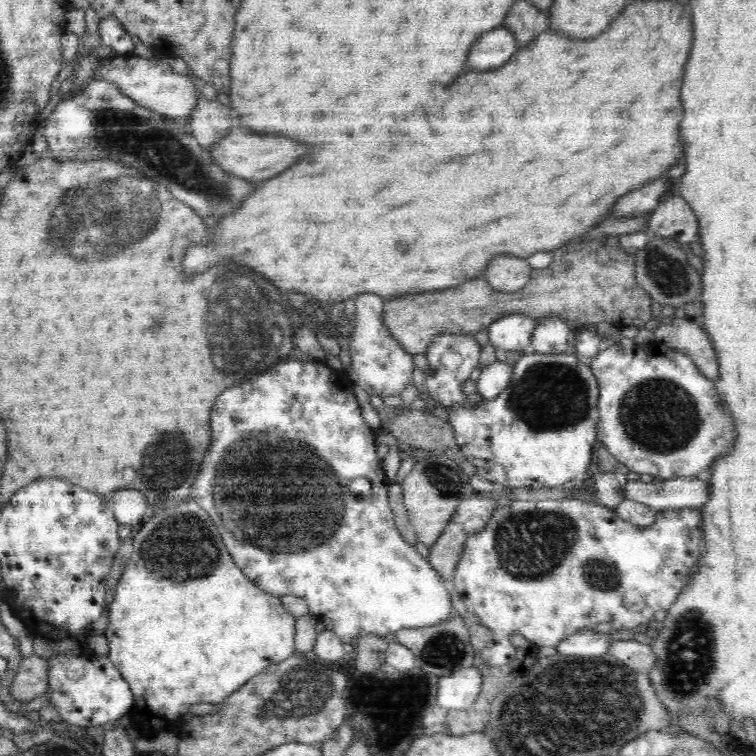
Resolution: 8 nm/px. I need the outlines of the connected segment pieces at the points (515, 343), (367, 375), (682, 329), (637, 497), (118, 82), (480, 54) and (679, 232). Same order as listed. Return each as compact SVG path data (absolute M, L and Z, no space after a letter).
M509 314L487 327L489 343L496 350L530 350L530 342L538 318L525 314Z
M358 294L355 300L355 320L349 336L350 363L355 372L355 382L366 394L376 394L381 398L401 395L412 382L415 361L402 345L390 335L384 323L384 301L377 294Z
M674 318L671 323L660 322L654 330L655 341L667 349L684 352L704 376L718 378L718 359L708 333L699 320Z
M696 476L674 478L660 483L651 481L628 481L621 493L626 500L633 500L656 509L678 510L680 508L697 508L703 505L709 497L707 488L709 482L698 479Z
M134 54L114 56L102 61L93 72L96 81L106 81L114 84L122 95L138 102L140 107L166 114L166 116L184 116L192 114L198 104L196 86L192 74L178 74L173 71L165 60L142 58Z
M502 26L485 32L472 46L468 64L478 70L500 68L514 56L520 46L510 29Z
M676 194L664 198L650 211L646 231L658 238L691 243L699 239L698 220L690 205Z

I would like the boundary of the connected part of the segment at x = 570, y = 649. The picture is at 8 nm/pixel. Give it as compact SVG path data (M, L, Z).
M589 630L572 634L560 641L555 648L560 655L564 656L595 657L606 654L614 642L610 638L610 634L600 634L594 630Z

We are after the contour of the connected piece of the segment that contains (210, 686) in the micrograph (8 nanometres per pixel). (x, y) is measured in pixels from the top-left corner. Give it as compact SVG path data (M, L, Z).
M184 502L182 506L176 508L154 508L150 512L156 512L154 516L150 514L147 518L152 520L144 520L136 530L133 531L133 553L124 569L120 570L120 579L116 588L114 601L109 606L110 623L105 631L106 639L109 643L109 655L107 656L119 670L122 678L130 685L132 695L134 695L134 705L132 711L128 712L128 716L132 718L134 725L138 726L141 736L151 736L164 732L165 727L176 720L182 713L186 713L189 709L200 702L218 705L224 701L230 694L236 692L240 686L244 686L250 678L260 674L270 664L278 664L286 658L290 658L295 653L295 634L296 634L296 617L292 616L282 606L280 598L270 595L258 585L256 582L250 581L242 570L236 567L236 563L228 554L216 526L210 522L208 514L196 504L196 502Z

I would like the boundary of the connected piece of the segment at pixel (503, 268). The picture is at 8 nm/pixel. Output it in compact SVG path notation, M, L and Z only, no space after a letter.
M504 254L502 258L494 258L486 264L483 276L494 290L514 292L526 286L532 270L526 259Z

